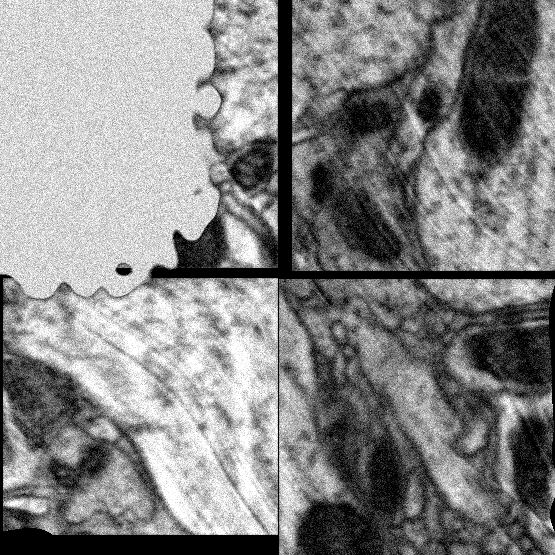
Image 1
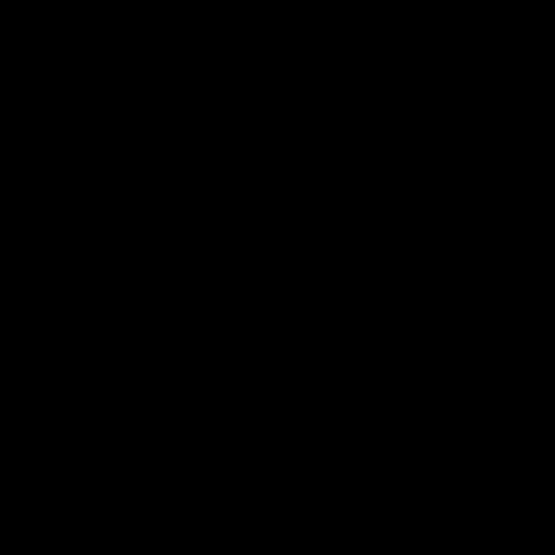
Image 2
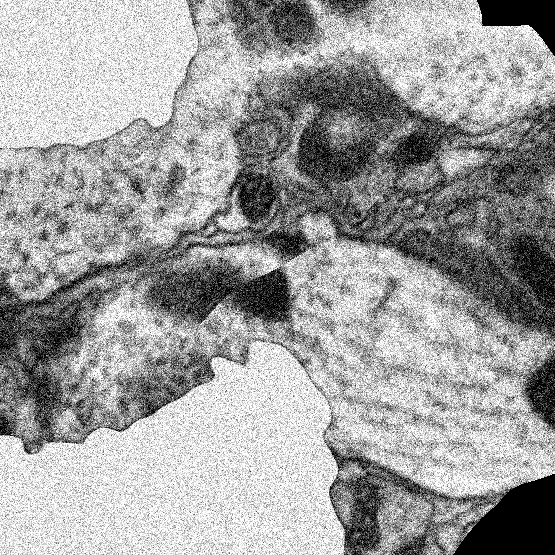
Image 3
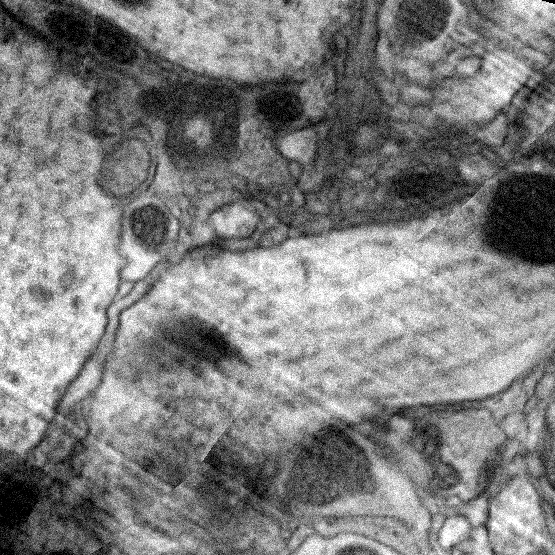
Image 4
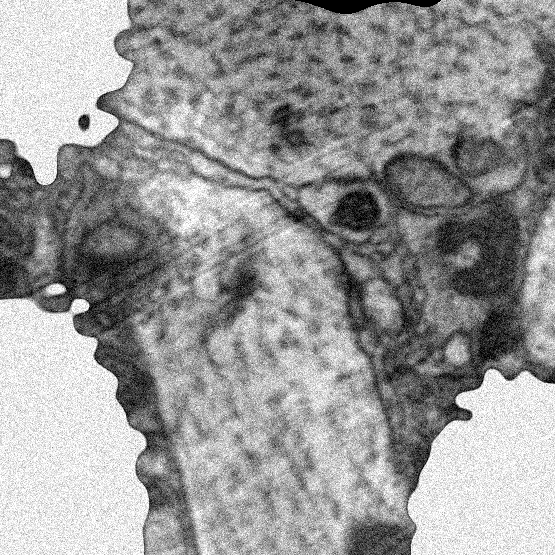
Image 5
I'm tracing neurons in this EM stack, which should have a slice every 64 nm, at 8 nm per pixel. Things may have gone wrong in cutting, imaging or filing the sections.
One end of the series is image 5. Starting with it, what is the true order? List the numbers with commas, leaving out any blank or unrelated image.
5, 4, 3, 1

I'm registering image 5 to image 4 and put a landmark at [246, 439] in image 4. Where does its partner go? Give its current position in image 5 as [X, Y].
[133, 295]

